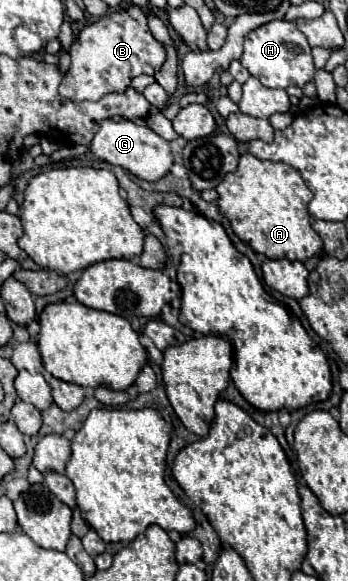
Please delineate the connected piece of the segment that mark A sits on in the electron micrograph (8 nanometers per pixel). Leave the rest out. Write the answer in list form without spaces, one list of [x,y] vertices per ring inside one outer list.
[[[245,151],[239,157],[239,167],[227,173],[217,187],[217,207],[231,223],[233,233],[249,243],[257,253],[269,259],[305,261],[321,253],[321,237],[311,229],[307,205],[313,197],[309,187],[303,183],[297,169],[285,163],[263,161]]]

